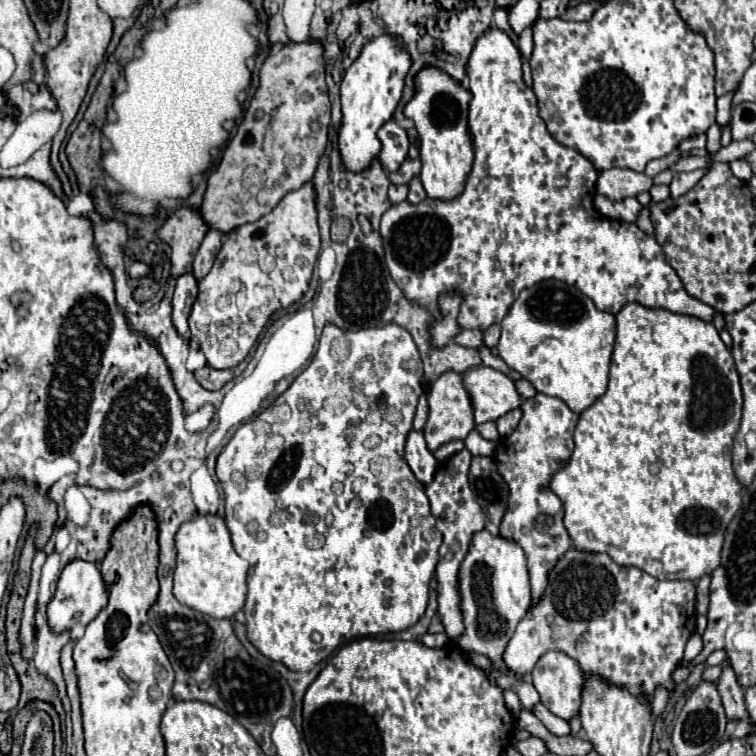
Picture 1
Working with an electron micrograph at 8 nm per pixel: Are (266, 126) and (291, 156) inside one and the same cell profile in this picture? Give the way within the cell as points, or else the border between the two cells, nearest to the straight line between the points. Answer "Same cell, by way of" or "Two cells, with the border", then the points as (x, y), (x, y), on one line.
Same cell, by way of (284, 135)

